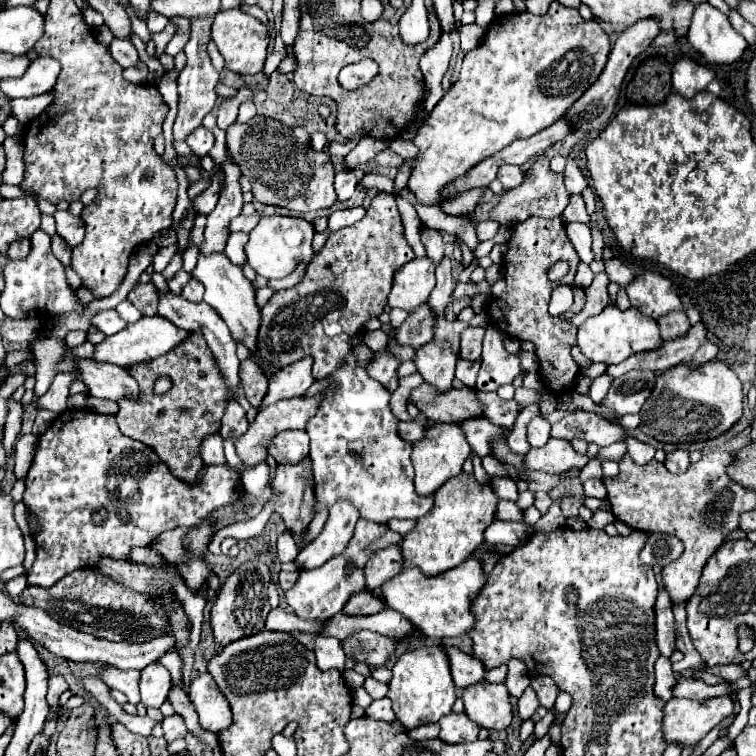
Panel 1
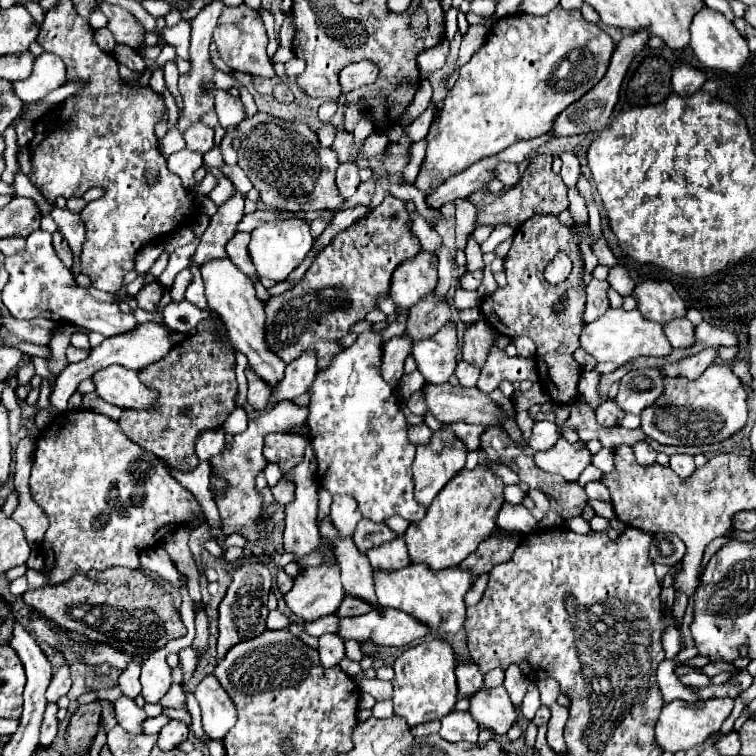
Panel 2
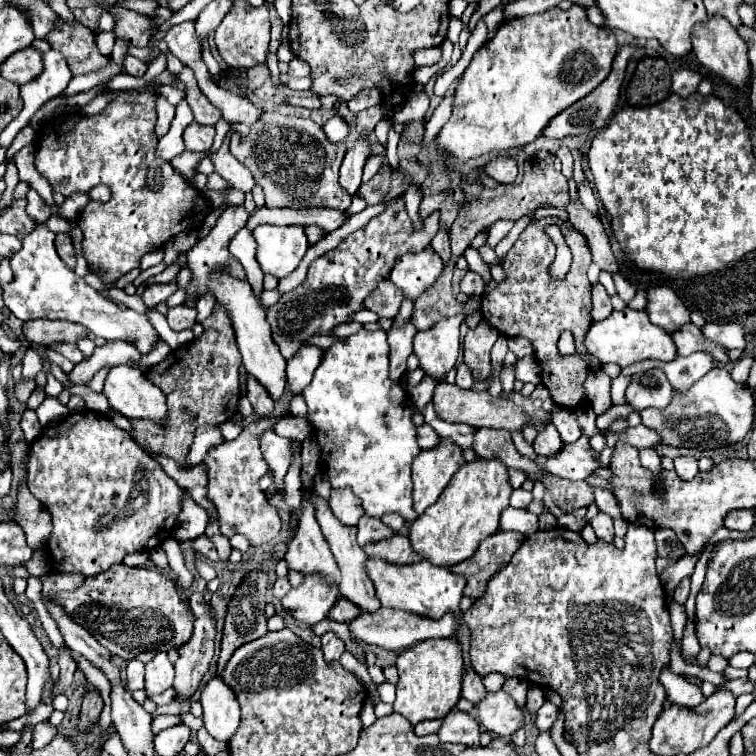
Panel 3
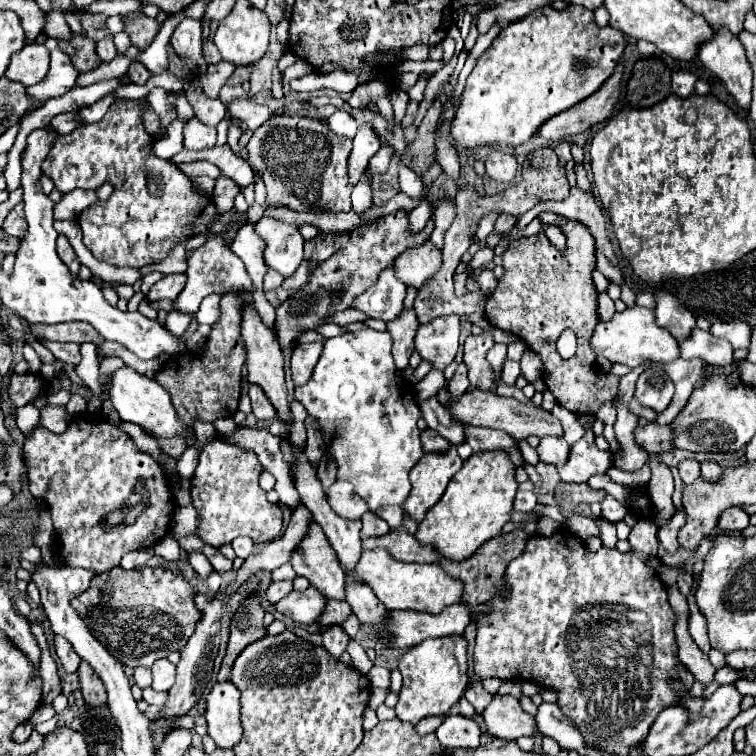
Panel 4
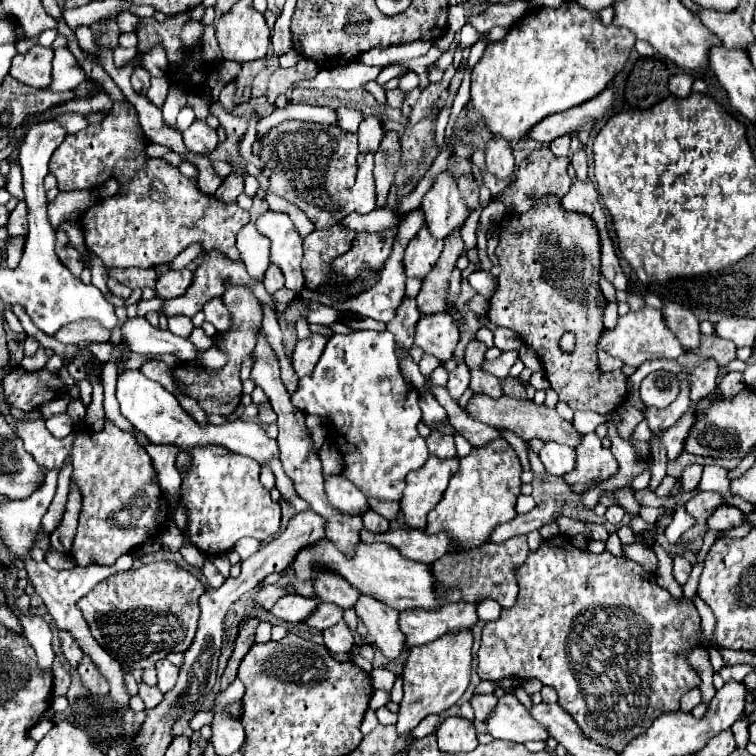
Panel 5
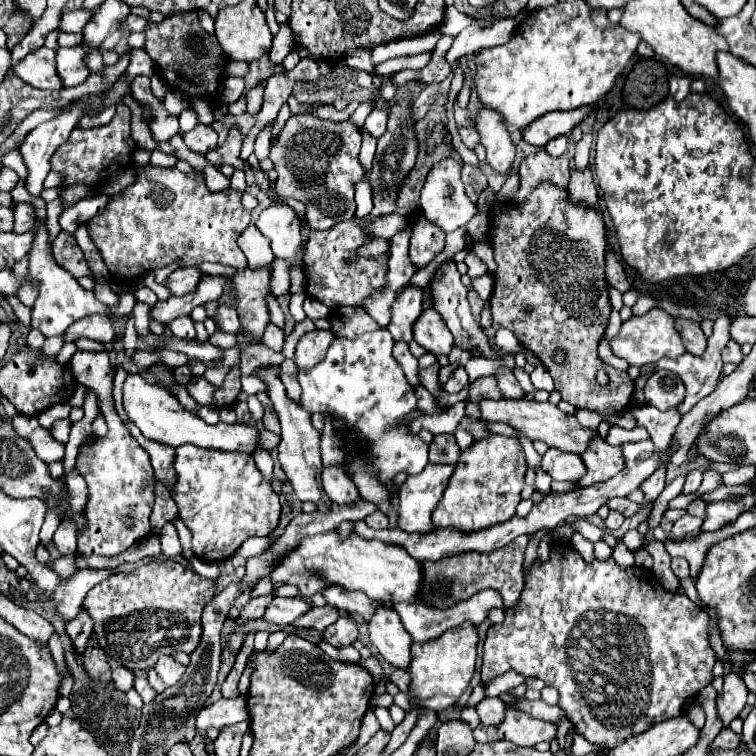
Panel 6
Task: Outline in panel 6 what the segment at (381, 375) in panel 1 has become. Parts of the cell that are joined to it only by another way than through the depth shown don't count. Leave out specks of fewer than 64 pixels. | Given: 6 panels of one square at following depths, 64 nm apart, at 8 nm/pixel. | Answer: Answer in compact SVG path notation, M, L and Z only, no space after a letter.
M406 286L400 296L396 296L396 304L392 306L392 320L388 324L388 330L392 332L394 340L410 342L414 340L414 322L422 314L422 290Z

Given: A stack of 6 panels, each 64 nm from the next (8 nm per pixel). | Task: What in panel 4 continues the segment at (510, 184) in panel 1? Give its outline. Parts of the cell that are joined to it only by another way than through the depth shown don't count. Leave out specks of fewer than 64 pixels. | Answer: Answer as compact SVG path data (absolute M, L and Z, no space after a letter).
M492 150L486 160L486 174L498 182L512 182L516 176L516 158L510 152Z

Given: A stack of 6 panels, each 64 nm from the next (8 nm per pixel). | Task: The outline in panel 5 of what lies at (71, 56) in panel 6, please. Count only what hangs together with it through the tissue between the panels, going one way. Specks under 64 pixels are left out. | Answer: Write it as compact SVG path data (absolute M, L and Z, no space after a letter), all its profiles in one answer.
M56 48L54 50L54 62L52 62L52 82L48 84L48 90L52 92L68 92L74 90L78 84L86 80L84 70L78 66L78 60L68 48Z

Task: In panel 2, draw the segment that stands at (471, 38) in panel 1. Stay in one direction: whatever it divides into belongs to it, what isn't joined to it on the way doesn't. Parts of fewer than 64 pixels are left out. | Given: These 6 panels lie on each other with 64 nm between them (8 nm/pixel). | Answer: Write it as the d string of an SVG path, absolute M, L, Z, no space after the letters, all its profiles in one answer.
M468 26L468 32L462 36L462 46L460 46L460 56L458 56L458 66L466 64L470 56L482 46L484 42L484 26Z

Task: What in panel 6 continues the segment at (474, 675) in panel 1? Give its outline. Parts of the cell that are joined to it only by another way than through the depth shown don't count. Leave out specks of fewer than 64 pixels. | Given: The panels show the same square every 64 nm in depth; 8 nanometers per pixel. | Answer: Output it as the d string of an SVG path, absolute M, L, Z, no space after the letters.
M484 698L476 704L476 712L480 716L482 726L498 726L498 722L504 718L504 704L500 698Z

